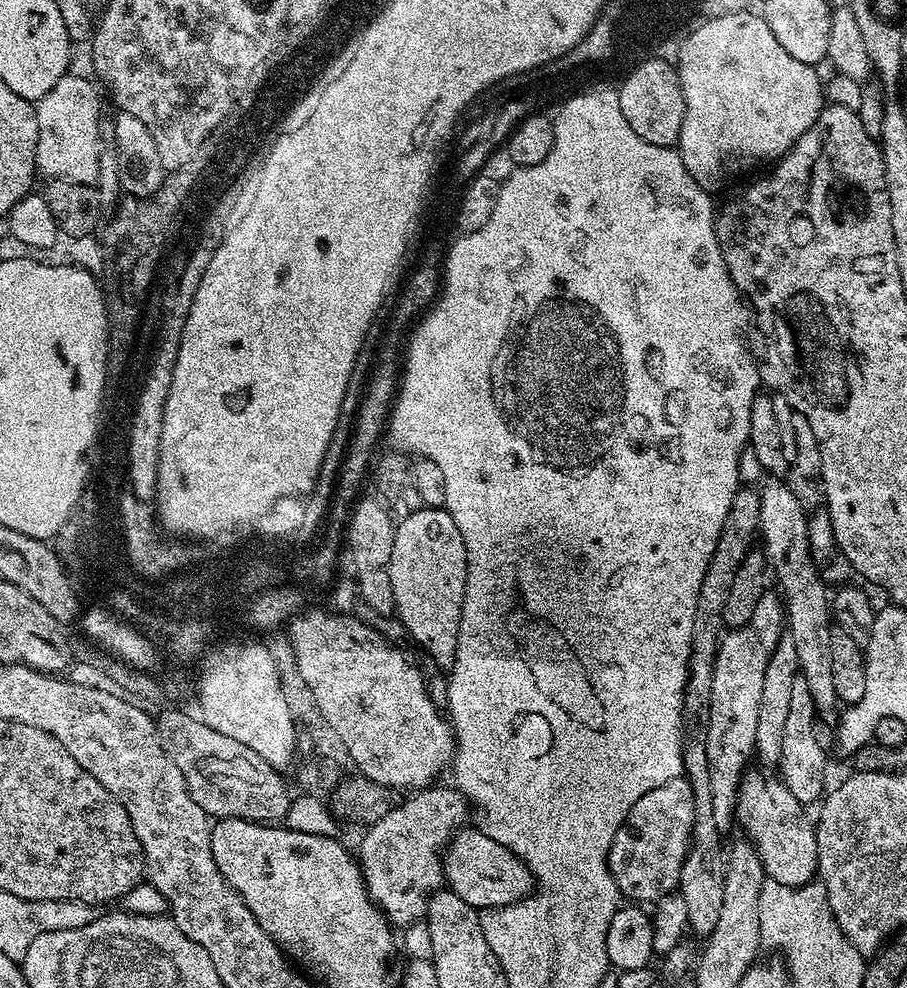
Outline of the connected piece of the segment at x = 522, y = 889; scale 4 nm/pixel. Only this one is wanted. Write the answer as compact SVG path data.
M465 826L452 837L442 856L447 887L462 902L477 910L497 908L523 900L534 891L534 877L523 860L519 860L506 846L494 842L479 827Z

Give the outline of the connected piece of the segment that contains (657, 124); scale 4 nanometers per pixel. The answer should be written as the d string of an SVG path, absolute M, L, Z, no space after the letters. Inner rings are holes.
M644 58L631 69L632 72L618 88L620 105L634 134L654 146L675 149L680 142L682 124L686 114L686 102L680 85L680 73L664 60Z

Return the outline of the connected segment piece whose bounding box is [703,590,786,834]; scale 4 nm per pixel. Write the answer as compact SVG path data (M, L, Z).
M769 590L762 594L750 622L746 622L746 626L725 631L716 649L712 701L706 709L706 731L703 737L706 762L710 770L714 822L721 834L727 833L727 828L733 827L734 824L740 784L744 781L745 771L749 767L748 759L753 759L756 751L762 681L766 678L770 654L774 654L785 632L786 611L781 597L775 591Z

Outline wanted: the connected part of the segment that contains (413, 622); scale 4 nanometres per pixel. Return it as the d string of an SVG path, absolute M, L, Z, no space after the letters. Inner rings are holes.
M420 508L416 512L409 512L404 516L404 521L396 524L396 533L394 534L394 554L390 554L390 586L394 586L394 602L396 603L395 615L404 624L404 631L420 648L428 651L428 656L443 670L451 669L454 662L454 654L458 646L458 626L462 618L462 602L466 594L466 570L468 563L466 562L466 546L462 540L462 534L458 530L458 526L454 522L454 518L444 508Z

